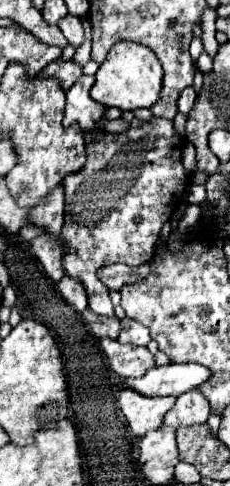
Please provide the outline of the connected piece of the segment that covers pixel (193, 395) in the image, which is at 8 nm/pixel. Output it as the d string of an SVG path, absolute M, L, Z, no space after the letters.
M186 392L182 396L178 396L176 404L172 406L172 410L166 414L162 428L182 428L182 426L194 426L194 424L206 424L210 416L210 406L206 402L206 398L198 392Z

